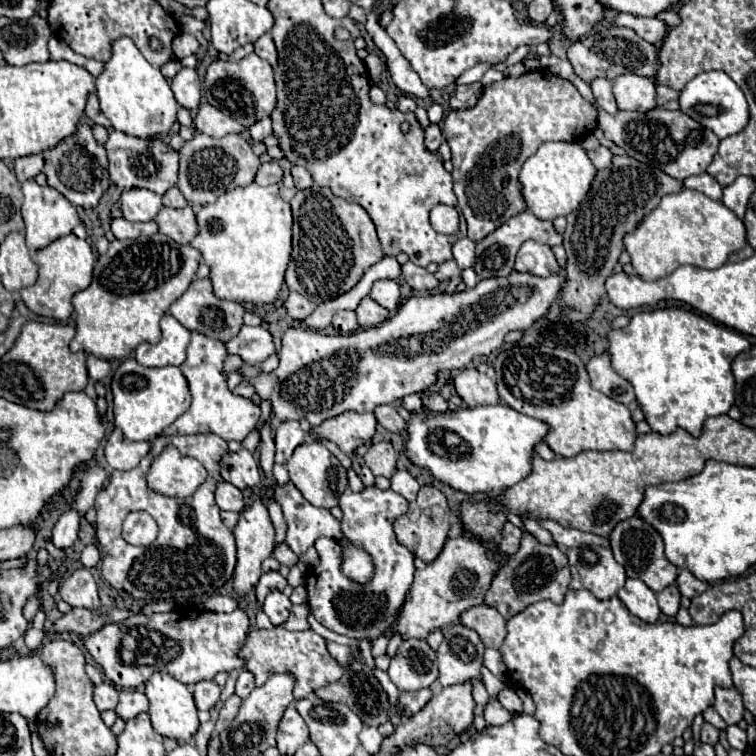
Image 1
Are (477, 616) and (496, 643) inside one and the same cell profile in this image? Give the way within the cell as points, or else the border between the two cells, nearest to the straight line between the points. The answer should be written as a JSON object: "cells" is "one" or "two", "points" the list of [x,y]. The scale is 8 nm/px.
{"cells":"one","points":[[491,628]]}

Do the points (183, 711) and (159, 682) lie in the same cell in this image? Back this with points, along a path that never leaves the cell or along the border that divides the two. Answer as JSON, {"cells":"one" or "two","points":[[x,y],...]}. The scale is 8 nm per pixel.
{"cells":"one","points":[[168,696]]}

